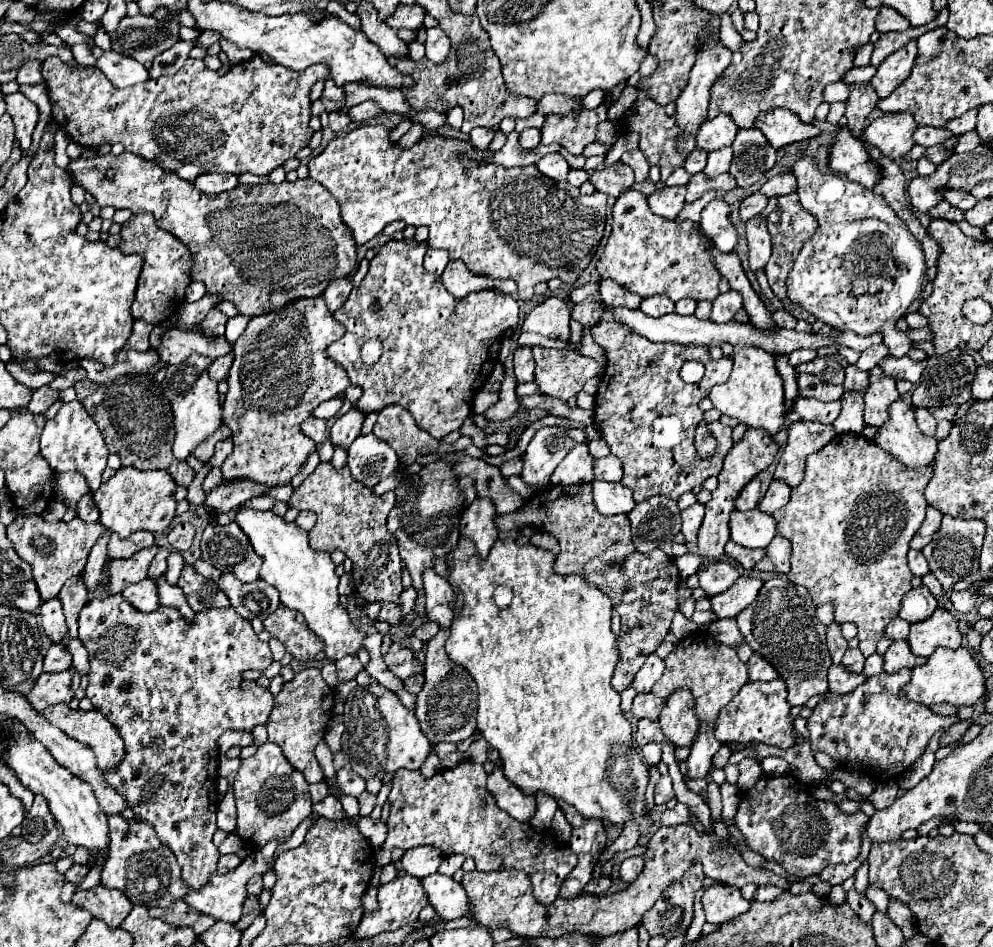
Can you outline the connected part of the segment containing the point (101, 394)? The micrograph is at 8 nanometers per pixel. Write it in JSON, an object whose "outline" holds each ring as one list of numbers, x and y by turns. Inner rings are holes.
{"outline":[[126,375,106,385,98,385,84,379,78,381,74,389,78,401,84,405,88,415,98,425,110,453,120,455,122,465,130,465,142,471,166,469,178,485,188,487,188,483,192,483,194,471,188,467,188,463,178,461,172,453,172,441,176,431,170,401,164,397,160,383,154,383,150,375]]}

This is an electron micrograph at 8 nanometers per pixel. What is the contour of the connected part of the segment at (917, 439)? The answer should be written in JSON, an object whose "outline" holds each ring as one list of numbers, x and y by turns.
{"outline":[[898,399,890,405,888,413,890,419,876,431,876,445,892,453,908,467,920,467,924,463,930,463,936,455,938,441,928,439,920,433,914,421,914,407]]}

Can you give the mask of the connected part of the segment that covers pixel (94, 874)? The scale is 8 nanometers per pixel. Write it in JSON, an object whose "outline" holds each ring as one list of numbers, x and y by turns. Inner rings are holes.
{"outline":[[94,865,90,869,90,873,88,873,88,879,84,879,84,883,80,883,80,887,82,889,90,889,90,887,98,885,100,883,100,873,102,873,102,865]]}

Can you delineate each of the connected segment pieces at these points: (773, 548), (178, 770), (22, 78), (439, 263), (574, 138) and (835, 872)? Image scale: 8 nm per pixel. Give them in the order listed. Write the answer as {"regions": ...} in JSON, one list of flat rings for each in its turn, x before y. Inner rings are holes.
{"regions":[[[776,535,772,543,766,547,768,557,764,557,756,569,758,571,776,571,776,573,788,573,790,571,790,551,792,545,786,537]],[[102,593,100,597,92,599,88,605,84,605,84,609,80,611,78,617,78,639,82,641,82,645,88,649,90,653,90,673,88,673,88,689,86,689,86,697,94,703,94,707,120,731,122,739,124,739,124,747,126,747,126,757,124,761,118,765,116,771,108,771,104,773,104,777,108,779,108,785,114,787,128,803,128,807,132,807,132,811,136,813,134,819,140,819,144,823,150,823,156,829,156,835,160,837,162,843,166,843,174,855,178,857,178,863,182,867,182,875,186,879,186,883,192,889,200,889,204,887,204,883,208,881,208,875,212,871,216,871,216,863,218,863,218,849,212,843,212,835,216,833,216,809,218,809,218,789,216,789,216,781,218,781,218,737,226,731,226,729,240,729,240,731,252,731,258,725,266,725,268,715,274,707,272,703,272,693,268,689,262,687,254,687,248,691,240,689,240,673,242,671,254,669,263,672,268,665,272,663,272,653,268,643,260,641,258,635,254,633,252,625,248,619,242,619,236,611,232,611,232,607,228,607,226,611,202,611,196,613,196,623,192,627,188,627,188,623,184,623,184,619,180,619,180,615,176,615,176,611,172,611,170,607,160,607,152,613,142,613,136,611,124,597,122,593,110,594],[124,683,130,683,130,689,122,689]],[[30,59,28,63,24,63,18,71,18,83,30,83,30,85,44,83,44,79,40,75,40,67,42,67,42,63,38,59]],[[428,247,426,259,424,259,424,269,426,269,426,271,430,271,430,273,434,273,434,275,442,275,446,263,448,263,448,251]],[[603,102,596,109,582,107,580,111,568,111,562,115,546,115,542,125,542,145,560,143,572,155,582,155,584,147,596,137,597,125,609,120,610,102]],[[866,827,862,829,862,839,861,839,861,852,852,861,852,863,848,864,836,864,836,865,830,865,830,867,826,867,822,873,820,873,820,879,822,881,828,881,830,885,838,885,838,883,844,883,850,875,854,875,856,872,856,869,864,862,866,861,870,848,871,848,871,841,867,836,867,830]]]}

